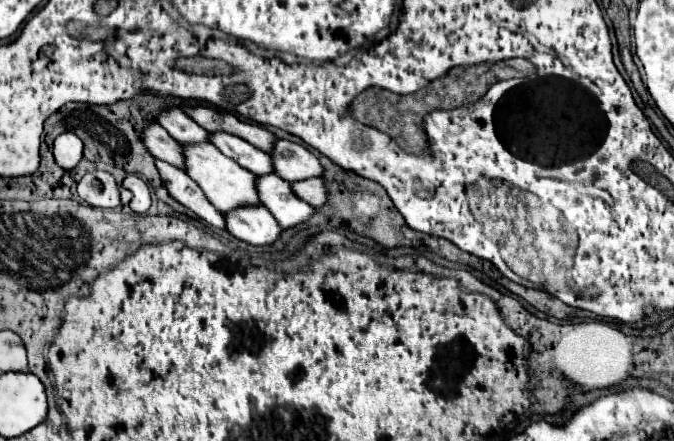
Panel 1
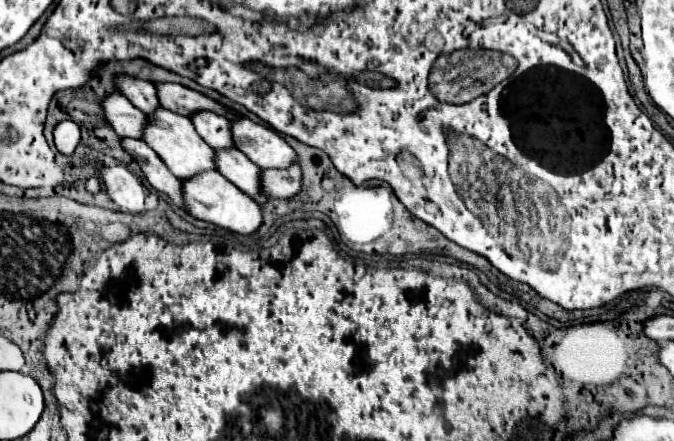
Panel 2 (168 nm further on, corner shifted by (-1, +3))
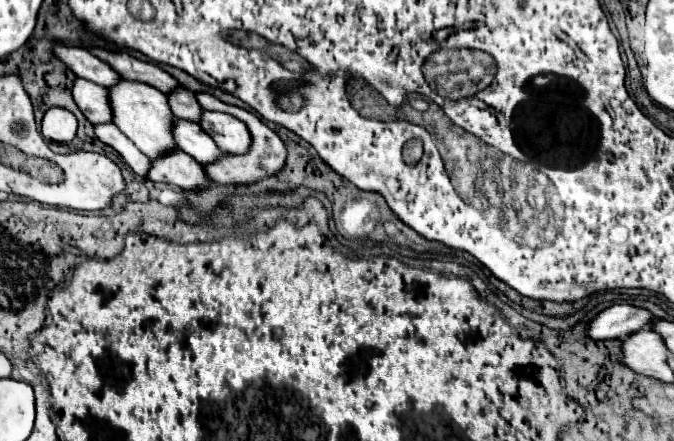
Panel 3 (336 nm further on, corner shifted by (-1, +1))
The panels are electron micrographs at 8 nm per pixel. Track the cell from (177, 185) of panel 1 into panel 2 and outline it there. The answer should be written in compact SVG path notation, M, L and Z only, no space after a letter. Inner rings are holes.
M122 138L120 142L122 142L122 148L138 162L150 186L168 194L174 200L174 204L182 208L182 198L178 198L178 178L174 178L174 174L166 170L166 164L158 158L158 154L154 154L150 146L146 146L142 140L136 140L136 138Z

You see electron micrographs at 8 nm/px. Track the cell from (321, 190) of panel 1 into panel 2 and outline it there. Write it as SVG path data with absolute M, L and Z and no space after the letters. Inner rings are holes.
M292 164L288 168L276 170L260 170L260 192L268 198L292 198L298 194L302 182L302 172L300 166Z

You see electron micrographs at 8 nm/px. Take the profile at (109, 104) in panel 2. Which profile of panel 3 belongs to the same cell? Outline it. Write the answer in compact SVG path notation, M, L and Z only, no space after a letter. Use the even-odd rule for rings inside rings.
M78 78L72 86L72 94L84 116L92 124L110 124L110 100L108 100L108 88L102 88L94 82L88 82L84 78Z

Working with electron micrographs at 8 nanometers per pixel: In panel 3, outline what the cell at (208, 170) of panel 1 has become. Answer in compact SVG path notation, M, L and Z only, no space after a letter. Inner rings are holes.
M120 80L118 86L110 88L110 106L114 114L114 124L142 150L148 158L162 156L162 152L172 152L176 146L174 140L174 114L170 112L168 96L158 92L156 88L142 82Z

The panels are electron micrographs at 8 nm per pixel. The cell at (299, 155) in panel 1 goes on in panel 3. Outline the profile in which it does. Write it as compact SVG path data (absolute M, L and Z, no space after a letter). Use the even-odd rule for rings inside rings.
M204 112L200 126L206 134L214 138L214 142L222 148L226 154L242 154L246 148L250 148L250 130L246 124L236 120L230 114L222 112Z

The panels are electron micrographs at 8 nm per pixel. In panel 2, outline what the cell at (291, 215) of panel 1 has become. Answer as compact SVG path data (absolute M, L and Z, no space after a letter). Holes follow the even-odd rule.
M214 150L214 166L216 170L228 178L242 192L252 196L258 204L268 202L270 198L258 198L258 166L250 162L238 150Z

